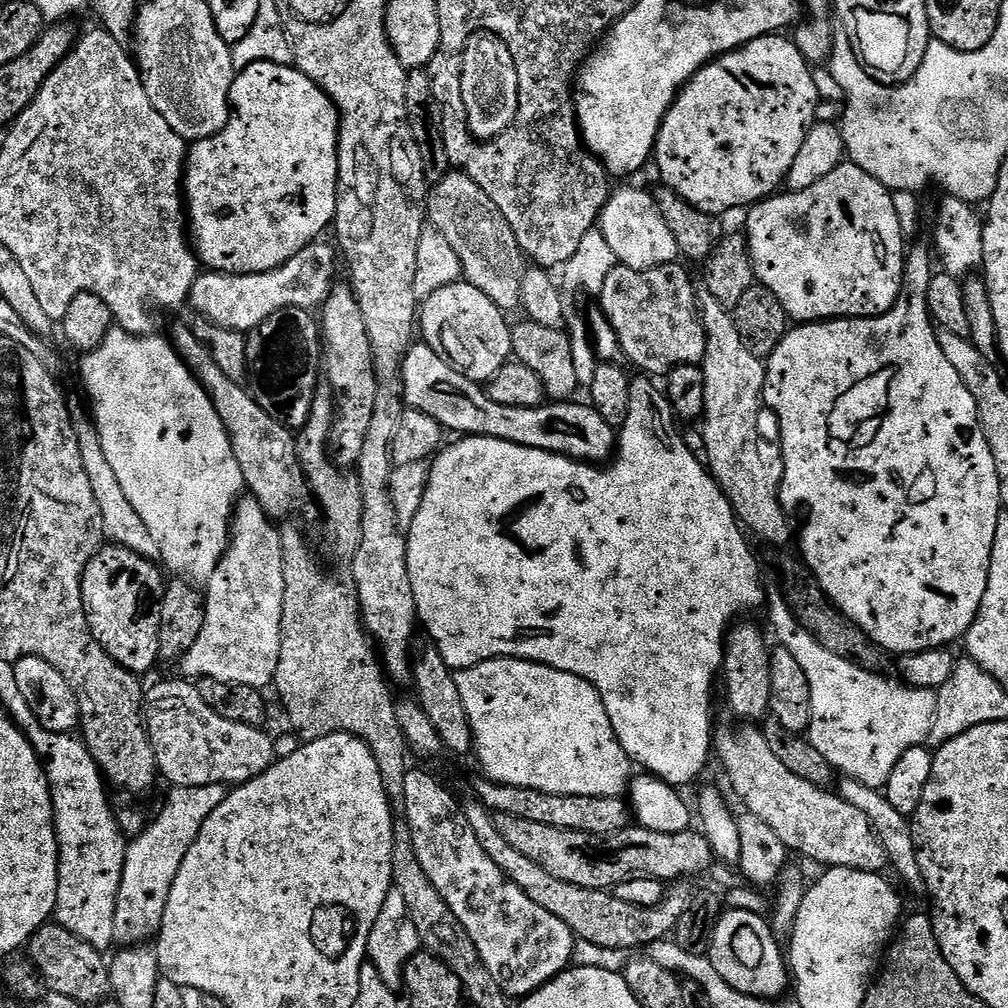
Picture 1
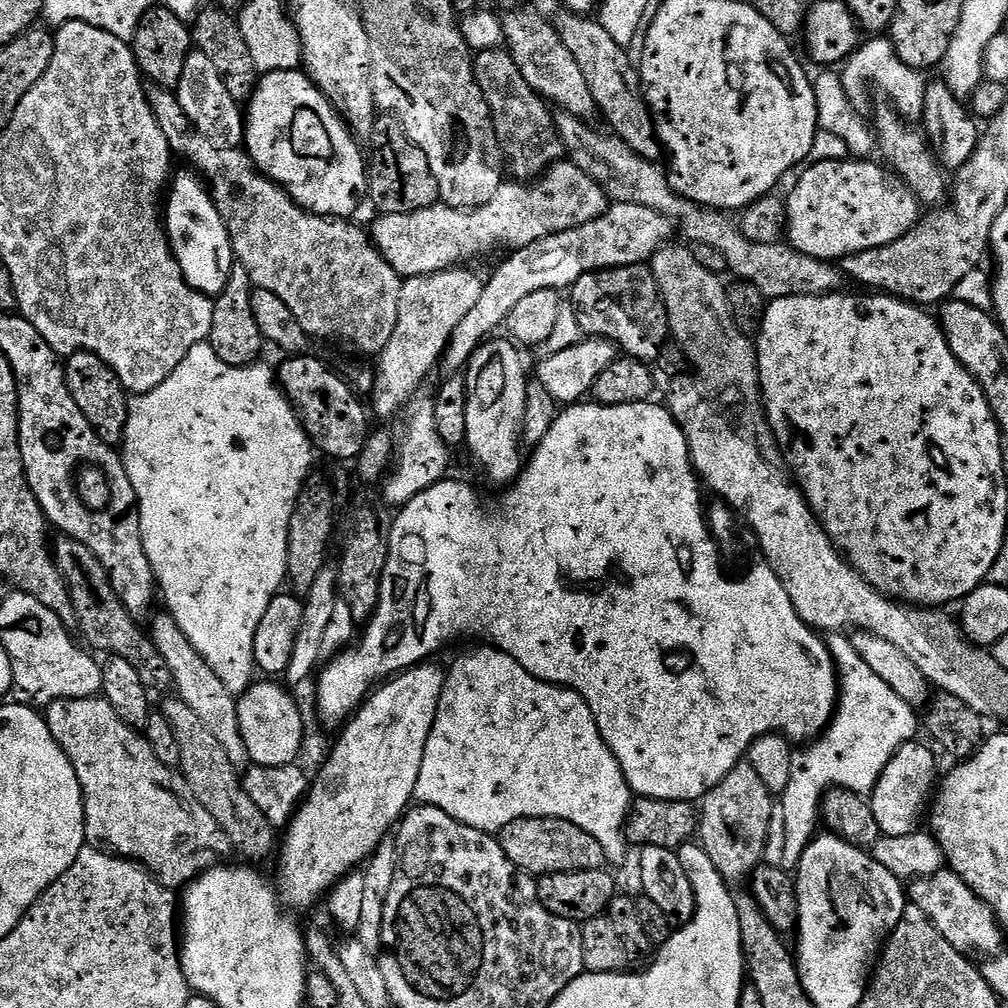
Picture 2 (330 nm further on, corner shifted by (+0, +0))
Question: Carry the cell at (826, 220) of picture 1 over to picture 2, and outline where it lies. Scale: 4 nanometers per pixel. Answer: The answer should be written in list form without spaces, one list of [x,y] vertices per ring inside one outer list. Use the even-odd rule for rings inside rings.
[[[864,158],[807,165],[788,205],[787,243],[802,254],[839,262],[862,250],[886,246],[909,232],[922,215],[922,205],[903,180],[887,167],[867,164]]]

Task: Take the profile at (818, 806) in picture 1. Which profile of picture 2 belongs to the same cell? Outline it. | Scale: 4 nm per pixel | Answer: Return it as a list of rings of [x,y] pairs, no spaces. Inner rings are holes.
[[[940,869],[924,880],[913,879],[907,887],[906,895],[909,903],[918,906],[930,918],[930,922],[934,922],[938,932],[959,952],[978,952],[994,956],[1003,949],[1004,933],[1000,929],[996,915],[952,869]]]

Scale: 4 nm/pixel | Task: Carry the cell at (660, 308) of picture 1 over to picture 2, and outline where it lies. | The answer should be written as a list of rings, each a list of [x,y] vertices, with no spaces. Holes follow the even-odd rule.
[[[648,264],[582,274],[582,278],[572,284],[570,295],[570,303],[578,314],[578,326],[585,337],[608,340],[633,360],[659,361],[660,351],[669,343],[670,333],[667,308]]]

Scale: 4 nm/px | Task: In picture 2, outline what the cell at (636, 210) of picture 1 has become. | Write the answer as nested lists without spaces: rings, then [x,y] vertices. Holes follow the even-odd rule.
[[[559,162],[552,165],[543,176],[539,177],[531,186],[524,182],[508,182],[505,183],[498,190],[498,194],[490,201],[486,206],[481,208],[474,208],[471,210],[453,210],[446,204],[435,204],[433,208],[427,208],[426,210],[418,210],[417,212],[411,212],[410,214],[402,214],[398,210],[393,211],[391,214],[384,214],[388,216],[380,216],[376,221],[373,222],[372,228],[370,227],[370,235],[373,244],[380,253],[386,258],[386,262],[390,262],[390,266],[394,266],[394,270],[402,278],[407,278],[409,276],[425,276],[426,274],[434,274],[435,272],[444,272],[448,268],[454,268],[457,266],[467,265],[468,260],[472,260],[475,256],[480,256],[483,252],[492,252],[495,248],[508,248],[504,250],[515,250],[518,248],[525,248],[530,246],[534,242],[538,242],[542,238],[547,236],[553,236],[559,232],[565,232],[571,228],[577,228],[582,226],[586,222],[590,222],[594,218],[598,218],[603,212],[607,212],[610,207],[610,201],[608,195],[603,192],[598,186],[598,182],[594,182],[589,176],[586,175],[583,170],[577,164],[571,162]]]

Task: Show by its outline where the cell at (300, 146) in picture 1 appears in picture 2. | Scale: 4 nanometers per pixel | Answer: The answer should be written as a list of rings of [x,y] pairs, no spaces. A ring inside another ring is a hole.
[[[303,71],[266,72],[259,77],[259,84],[246,104],[246,151],[261,174],[279,184],[305,212],[313,212],[315,216],[355,217],[368,192],[366,160],[364,164],[364,156],[356,143],[352,129]]]

